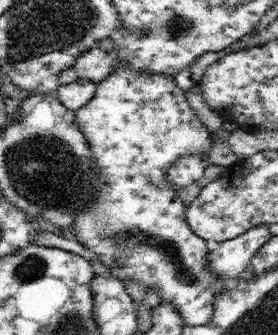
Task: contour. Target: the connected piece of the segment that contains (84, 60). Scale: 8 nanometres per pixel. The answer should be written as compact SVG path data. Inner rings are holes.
M99 46L84 51L76 59L73 67L78 72L79 78L90 80L90 82L94 82L96 85L107 79L113 73L114 68L114 56Z

